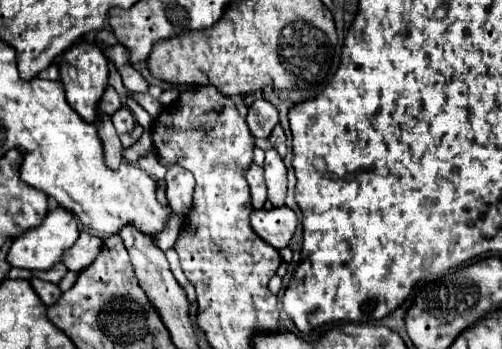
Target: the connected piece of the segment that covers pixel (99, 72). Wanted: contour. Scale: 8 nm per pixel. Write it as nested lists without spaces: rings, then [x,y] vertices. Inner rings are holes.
[[[75,43],[59,63],[59,73],[61,73],[61,83],[65,87],[67,103],[87,121],[95,123],[97,119],[97,107],[99,99],[103,97],[103,91],[109,87],[109,65],[103,55],[103,51],[95,43]]]

